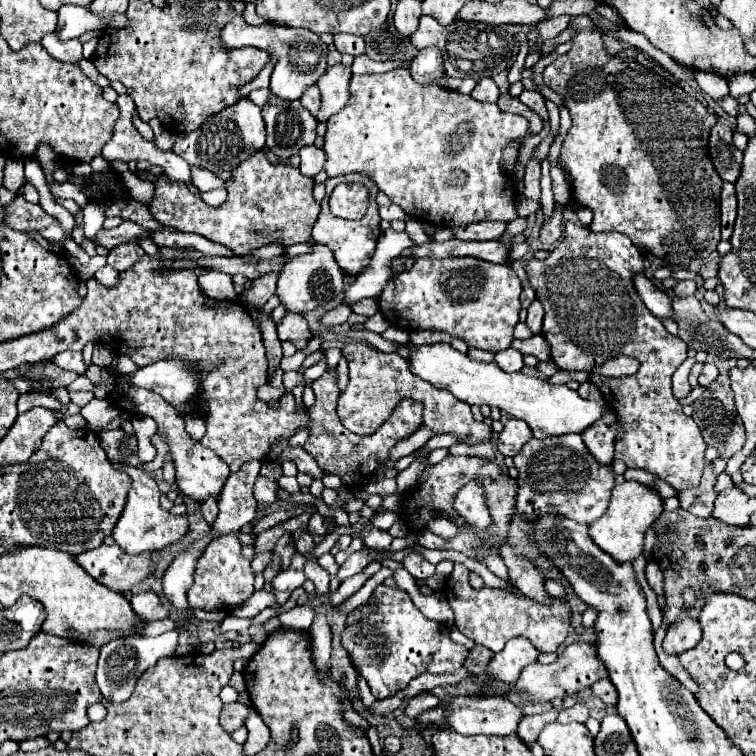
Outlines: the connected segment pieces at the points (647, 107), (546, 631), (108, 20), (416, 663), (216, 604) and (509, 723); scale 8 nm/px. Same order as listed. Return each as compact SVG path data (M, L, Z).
M574 16L570 20L570 28L576 30L576 34L570 40L572 48L564 56L558 56L544 70L544 82L548 88L552 88L556 94L560 94L564 98L564 106L570 110L570 116L572 116L572 126L562 142L560 162L562 162L562 168L570 174L574 202L578 206L586 206L594 212L594 220L590 224L590 230L592 232L622 232L636 244L636 248L640 248L642 252L648 252L652 256L658 256L660 260L668 260L668 264L672 264L672 266L682 264L682 262L692 260L692 258L708 258L716 250L716 244L720 242L720 188L722 188L722 180L716 174L716 170L708 158L708 136L710 136L712 124L716 122L716 116L708 114L708 110L694 96L686 94L678 84L662 78L660 74L656 74L652 70L646 70L636 60L632 60L632 58L622 60L620 56L610 56L604 48L602 32L596 30L594 22L588 16Z
M454 564L448 584L448 602L454 610L458 630L472 638L476 644L500 652L510 638L528 638L538 652L556 652L564 642L570 628L570 606L562 598L550 598L550 604L534 602L528 596L514 594L508 588L472 588L468 578L468 568L464 564Z
M64 4L58 10L58 30L56 34L60 40L80 38L84 32L90 30L106 30L106 28L126 28L128 16L116 14L116 16L96 16L86 6L72 6Z
M380 584L372 592L368 604L374 604L374 610L364 614L356 624L344 628L342 646L348 652L358 676L368 682L376 698L394 696L404 690L412 678L424 672L446 674L462 668L468 648L452 642L444 624L424 618L406 590Z
M234 534L220 536L208 544L206 552L198 560L194 586L188 590L188 604L190 608L200 608L206 612L224 610L230 612L232 608L244 604L254 592L254 578L256 574L250 568L250 560L242 556L240 540Z
M452 696L448 702L446 728L458 734L512 734L522 710L504 696Z

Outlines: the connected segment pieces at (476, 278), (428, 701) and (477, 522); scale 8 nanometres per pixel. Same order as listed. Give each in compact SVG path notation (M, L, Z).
M420 258L414 262L410 270L400 272L394 276L384 292L378 296L380 312L388 318L388 322L402 330L432 330L432 332L446 332L450 336L462 338L468 348L480 348L488 352L506 350L512 342L512 330L518 324L520 314L520 292L522 284L516 272L504 264L492 264L486 260L476 258Z
M422 692L422 694L418 694L418 696L414 696L414 698L408 700L408 704L404 708L404 714L408 718L418 718L422 712L426 712L430 708L436 708L436 706L438 706L438 698L434 698L428 692Z
M468 482L460 488L454 498L454 510L462 516L472 528L492 532L492 516L484 500L484 486L480 482Z

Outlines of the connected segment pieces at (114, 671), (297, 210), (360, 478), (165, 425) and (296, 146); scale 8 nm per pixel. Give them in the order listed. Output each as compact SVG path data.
M170 630L162 636L156 638L146 638L146 636L126 636L108 642L100 650L100 660L98 660L98 672L96 672L96 684L102 692L104 698L110 702L124 702L130 698L136 680L142 676L142 672L150 666L154 666L160 658L174 656L178 646L178 632Z
M262 150L244 160L232 172L232 180L226 182L228 200L220 208L208 206L186 184L170 184L164 176L154 178L146 172L136 174L138 178L152 180L156 184L150 212L158 222L180 232L206 236L208 240L230 248L236 256L250 254L252 250L274 240L284 240L284 246L308 242L310 230L320 212L320 206L312 198L314 180L308 176L300 176L300 170L288 164L270 164Z
M336 370L324 372L318 380L314 380L312 390L316 394L316 402L312 408L308 408L310 416L310 438L304 444L304 450L318 462L318 466L324 472L334 472L342 478L344 486L358 488L366 486L372 480L372 474L378 466L382 466L388 458L390 448L402 440L408 438L412 432L416 432L422 424L422 404L404 398L392 412L392 416L370 436L358 436L350 430L346 430L336 414L338 404L338 386L336 386Z
M114 374L114 388L110 392L110 400L124 412L132 412L134 416L150 416L156 424L158 424L158 434L164 438L164 442L168 444L168 456L174 462L176 468L176 486L180 488L182 494L186 494L192 500L206 500L208 496L218 496L222 490L224 480L230 474L230 468L206 446L202 446L200 442L192 440L190 434L186 432L186 420L182 416L182 412L168 404L160 394L144 390L144 388L134 388L132 384L132 376L130 374Z
M272 94L270 102L262 108L262 116L268 132L266 148L282 160L298 156L300 148L310 146L316 140L318 122L298 100L286 102Z

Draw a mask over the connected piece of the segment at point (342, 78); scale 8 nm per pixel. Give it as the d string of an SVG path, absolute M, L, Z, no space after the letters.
M334 64L316 82L322 94L322 106L318 112L318 122L326 122L332 114L340 112L348 104L348 84L352 78L352 68L344 64Z

